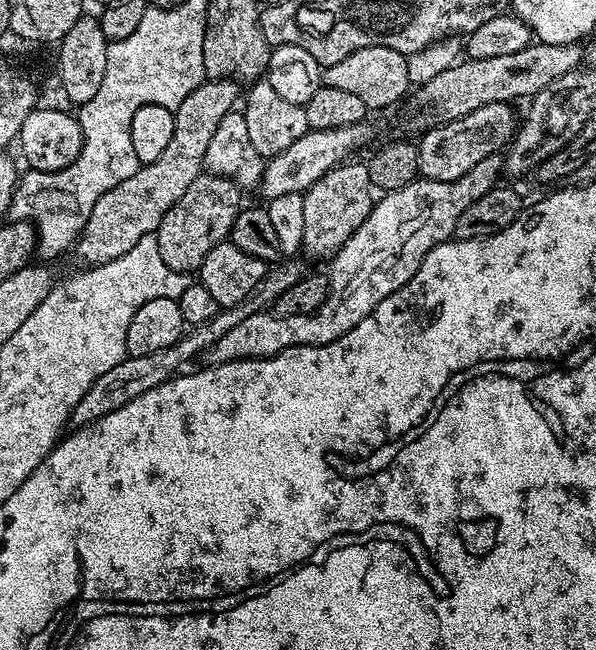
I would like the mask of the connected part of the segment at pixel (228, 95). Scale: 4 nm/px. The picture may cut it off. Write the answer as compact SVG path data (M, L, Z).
M212 78L207 82L201 82L176 107L174 110L176 114L174 138L170 138L166 150L162 150L162 154L155 162L143 165L134 174L130 174L130 178L126 178L126 182L118 182L118 186L114 186L114 190L102 194L102 198L98 198L82 233L83 243L88 243L90 251L97 252L100 258L112 259L133 248L144 236L155 234L162 218L166 218L170 206L174 206L174 202L178 202L178 198L182 198L182 194L186 194L186 190L190 190L190 186L201 179L200 172L202 173L204 168L206 146L210 146L210 138L214 138L214 130L218 130L218 122L222 122L222 118L227 112L233 111L235 104L232 103L236 100L236 88L237 85L233 81Z

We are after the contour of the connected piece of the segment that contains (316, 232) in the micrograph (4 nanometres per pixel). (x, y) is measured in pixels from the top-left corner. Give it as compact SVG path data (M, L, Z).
M361 162L341 172L328 170L303 193L306 206L305 253L312 256L332 256L352 235L363 229L374 203L374 189L368 177L367 163Z

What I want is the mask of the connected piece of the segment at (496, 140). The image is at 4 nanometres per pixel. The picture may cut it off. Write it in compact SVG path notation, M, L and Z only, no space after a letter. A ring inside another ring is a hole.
M487 104L460 120L449 120L439 126L432 126L421 140L420 176L425 180L457 180L462 174L471 173L487 156L492 156L500 147L507 145L518 131L518 116L512 113L513 105Z

